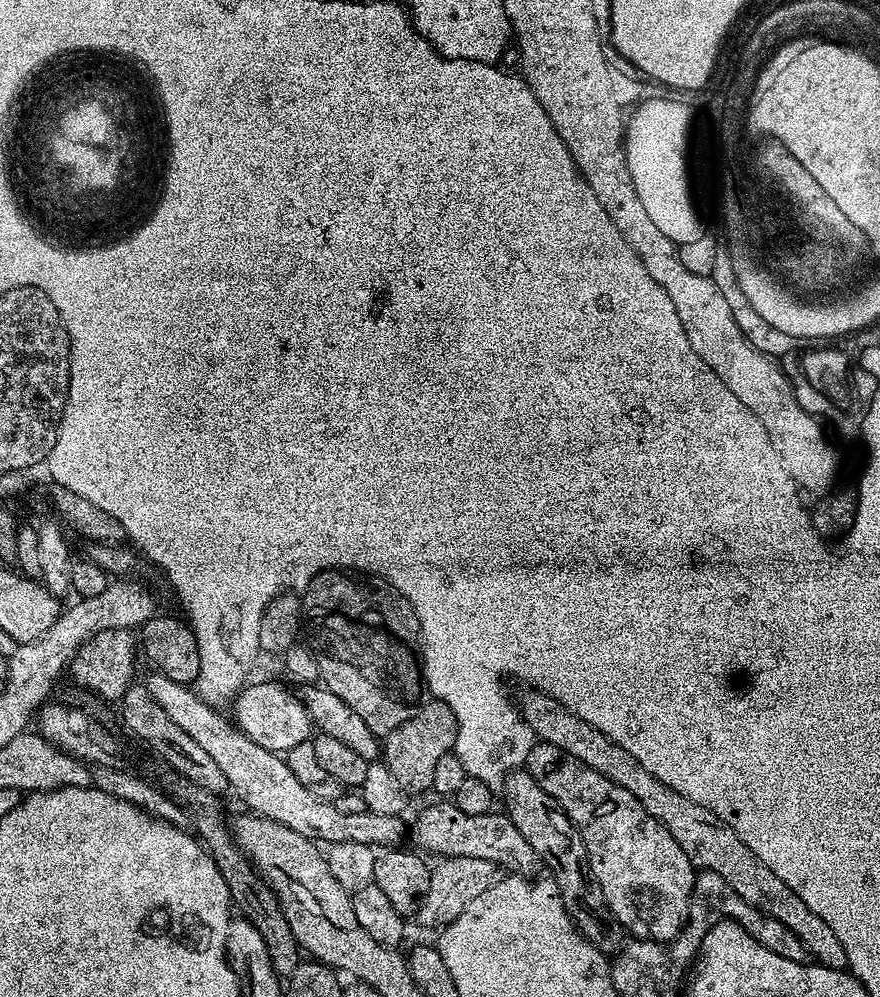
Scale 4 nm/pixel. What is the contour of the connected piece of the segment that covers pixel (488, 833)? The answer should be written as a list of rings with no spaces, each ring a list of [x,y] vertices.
[[[438,802],[432,804],[416,820],[416,825],[411,825],[410,840],[417,844],[415,847],[421,853],[433,852],[436,856],[464,856],[468,862],[487,862],[493,866],[499,866],[512,874],[531,877],[538,861],[534,854],[534,846],[518,834],[518,826],[507,814],[498,814],[493,810],[481,816],[471,816],[463,813],[454,802]]]

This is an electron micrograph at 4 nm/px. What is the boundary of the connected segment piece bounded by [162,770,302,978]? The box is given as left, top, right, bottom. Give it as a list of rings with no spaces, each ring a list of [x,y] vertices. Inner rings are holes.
[[[168,770],[165,773],[163,791],[194,817],[195,833],[216,859],[218,870],[222,878],[226,878],[232,903],[238,909],[239,915],[250,921],[254,930],[258,930],[258,934],[262,934],[262,942],[266,942],[266,950],[270,950],[270,962],[276,973],[282,978],[291,977],[294,970],[298,970],[298,966],[302,963],[302,949],[296,943],[294,934],[290,930],[290,922],[286,922],[272,888],[261,878],[243,850],[237,846],[229,821],[227,819],[224,821],[224,812],[220,809],[221,797],[215,792],[202,790],[177,772]]]

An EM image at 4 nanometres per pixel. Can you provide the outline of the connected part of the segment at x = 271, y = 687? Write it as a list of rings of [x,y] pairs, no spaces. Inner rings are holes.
[[[251,684],[241,688],[235,697],[235,727],[254,742],[258,742],[262,750],[270,750],[277,754],[287,754],[294,746],[310,739],[314,725],[303,699],[297,693],[295,696],[290,689],[283,688],[280,684]]]

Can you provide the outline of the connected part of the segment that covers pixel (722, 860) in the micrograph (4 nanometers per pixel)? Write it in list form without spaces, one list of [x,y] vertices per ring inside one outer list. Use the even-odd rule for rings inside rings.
[[[643,764],[626,770],[622,790],[628,790],[646,810],[646,814],[650,814],[670,832],[674,842],[678,842],[686,858],[697,869],[717,872],[750,906],[781,920],[819,963],[828,968],[847,969],[848,951],[842,946],[842,942],[838,942],[838,934],[830,930],[823,915],[812,909],[807,900],[794,894],[791,884],[785,882],[784,877],[774,874],[774,870],[757,860],[752,849],[744,844],[742,837],[734,828],[729,828],[717,813],[706,810],[703,804],[690,802],[690,798],[679,790],[667,788],[664,782]]]

